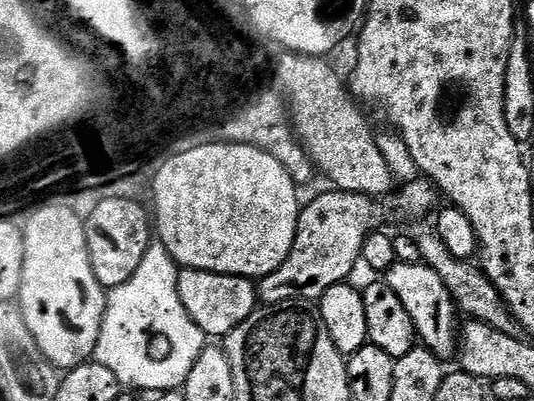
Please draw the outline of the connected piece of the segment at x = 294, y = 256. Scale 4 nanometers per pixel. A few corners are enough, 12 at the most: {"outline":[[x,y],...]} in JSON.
{"outline":[[330,188],[305,203],[261,301],[318,300],[347,281],[382,206]]}

